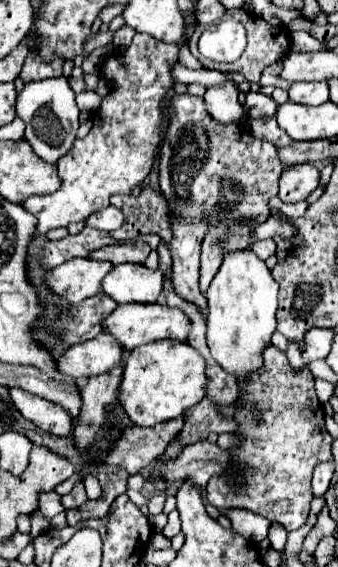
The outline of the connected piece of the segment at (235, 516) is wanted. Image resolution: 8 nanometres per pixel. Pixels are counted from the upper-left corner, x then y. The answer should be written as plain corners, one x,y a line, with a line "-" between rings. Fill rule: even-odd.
227,510
225,516
231,520
231,528
237,534
245,536
245,540
249,540
251,544
259,544
269,534
269,520
249,510

